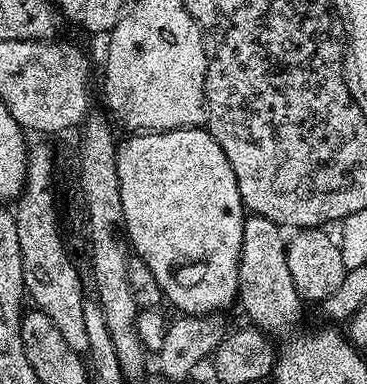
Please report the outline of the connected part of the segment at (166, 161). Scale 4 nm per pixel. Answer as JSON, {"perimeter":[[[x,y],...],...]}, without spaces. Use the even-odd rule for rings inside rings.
{"perimeter":[[[180,127],[177,131],[155,131],[152,133],[133,133],[130,139],[122,138],[117,144],[117,168],[119,169],[119,193],[123,197],[123,217],[125,233],[129,236],[129,246],[136,258],[147,261],[147,269],[155,273],[155,281],[159,281],[159,289],[166,300],[169,299],[178,307],[178,312],[185,315],[209,316],[224,312],[224,307],[234,306],[237,299],[237,282],[239,281],[239,253],[243,245],[243,225],[246,209],[241,202],[239,185],[223,149],[211,137],[208,130],[201,127]]]}

